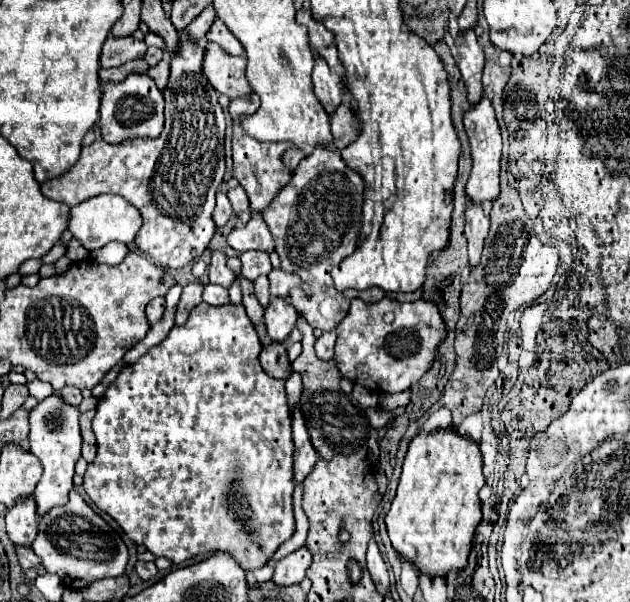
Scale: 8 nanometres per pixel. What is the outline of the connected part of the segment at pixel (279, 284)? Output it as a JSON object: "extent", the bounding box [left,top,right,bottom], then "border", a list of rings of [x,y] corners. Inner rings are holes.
{"extent":[268,269,306,299],"border":[[[274,269],[268,275],[268,279],[270,279],[270,293],[274,297],[286,299],[288,293],[290,293],[290,289],[294,289],[294,287],[306,291],[306,283],[302,283],[302,279],[298,279],[298,275],[294,275],[294,273],[286,273],[286,271]]]}

